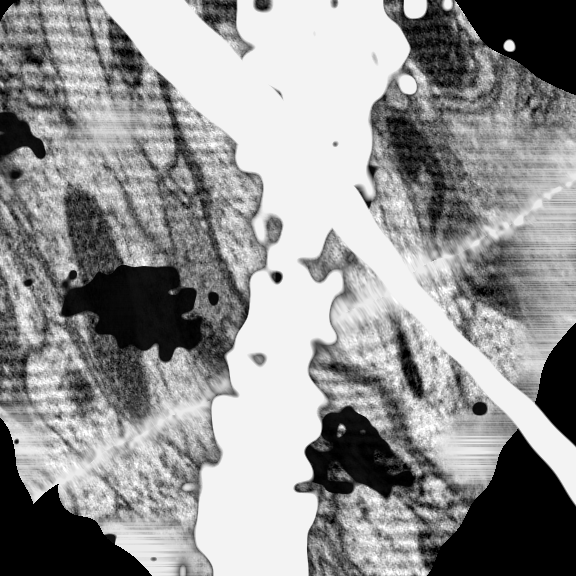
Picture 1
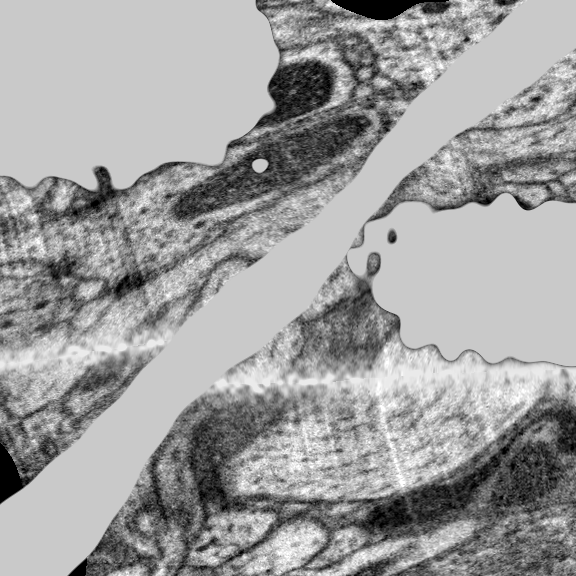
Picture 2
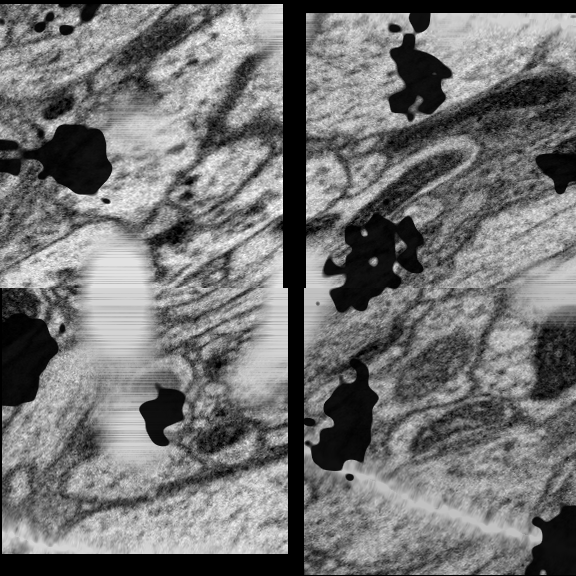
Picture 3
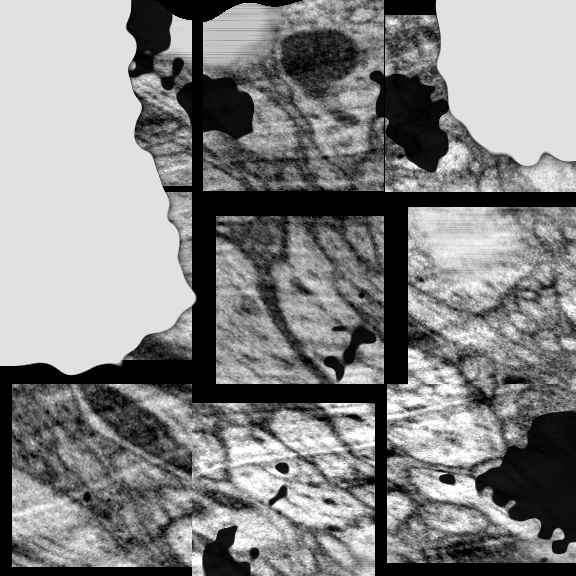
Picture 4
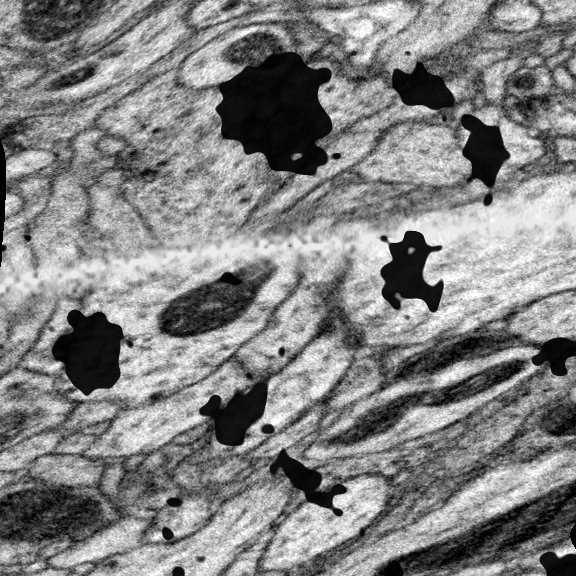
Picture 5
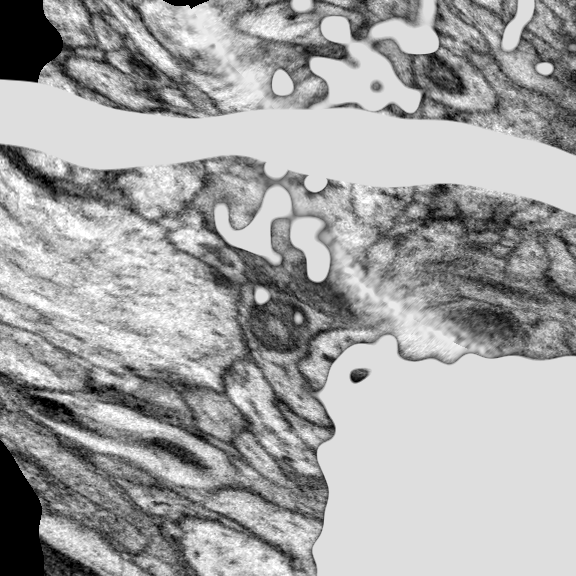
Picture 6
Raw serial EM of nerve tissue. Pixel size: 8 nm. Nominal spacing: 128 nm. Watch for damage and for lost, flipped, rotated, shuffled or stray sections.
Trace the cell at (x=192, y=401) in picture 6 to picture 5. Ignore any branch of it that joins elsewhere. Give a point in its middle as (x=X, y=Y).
(x=364, y=377)

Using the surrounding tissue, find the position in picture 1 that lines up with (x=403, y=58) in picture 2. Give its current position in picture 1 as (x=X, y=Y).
(x=156, y=467)

